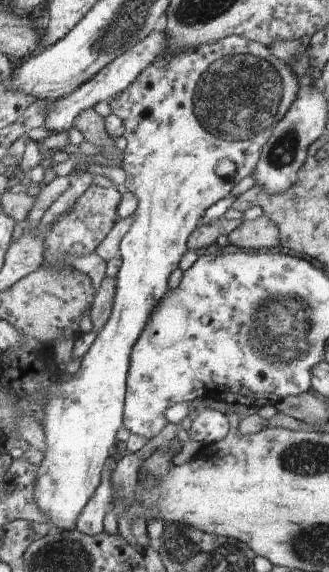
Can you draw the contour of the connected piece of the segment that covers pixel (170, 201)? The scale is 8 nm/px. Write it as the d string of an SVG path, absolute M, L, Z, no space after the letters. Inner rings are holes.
M231 35L224 37L223 40L216 41L215 44L201 45L193 47L184 53L171 53L166 54L162 58L156 60L135 82L127 88L123 94L115 98L111 102L112 112L115 113L124 122L125 138L127 146L123 151L123 164L122 168L126 172L125 187L129 192L132 192L139 199L139 206L134 214L134 223L131 230L123 237L120 244L120 256L122 258L122 267L117 276L117 288L114 300L114 307L111 318L106 322L101 332L97 334L91 347L83 356L81 366L77 373L70 378L66 383L58 384L57 382L51 383L52 387L48 389L47 393L42 395L43 403L47 403L44 411L46 418L43 420L43 428L47 438L47 450L44 454L43 464L40 466L38 472L38 479L34 488L34 498L48 522L52 523L57 528L72 529L76 526L78 516L83 512L87 506L89 499L97 490L97 487L102 483L107 475L106 466L109 452L113 446L119 446L117 441L117 432L124 426L124 415L126 414L126 394L128 391L128 375L130 374L130 358L134 351L134 346L137 344L141 335L146 330L147 323L149 322L151 313L154 308L158 306L161 299L167 294L170 289L170 276L179 268L183 254L188 250L188 242L191 234L199 226L199 220L203 218L203 214L217 204L219 200L227 198L231 194L231 190L235 188L235 184L241 182L247 176L254 176L255 169L258 167L258 162L262 156L262 148L266 146L267 141L271 138L273 129L283 120L286 116L291 105L298 99L300 91L300 80L295 71L283 60L277 58L276 54L270 47L257 41L250 41L249 39ZM223 160L233 160L239 168L237 168L237 178L235 180L227 180L221 178L219 174L215 174L215 170L219 166L219 162Z

